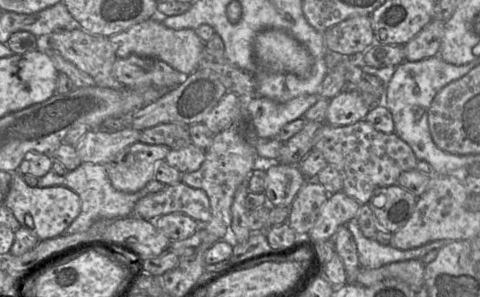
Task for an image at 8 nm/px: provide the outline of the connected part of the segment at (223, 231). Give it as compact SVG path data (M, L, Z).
M244 101L244 107L235 121L214 135L201 167L197 171L182 174L181 182L192 188L202 189L207 194L211 207L211 219L201 227L219 240L228 238L230 235L231 205L237 188L261 164L255 148L258 138L252 117L246 109Z

